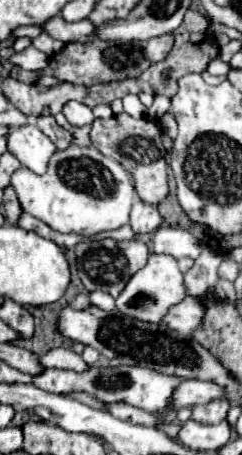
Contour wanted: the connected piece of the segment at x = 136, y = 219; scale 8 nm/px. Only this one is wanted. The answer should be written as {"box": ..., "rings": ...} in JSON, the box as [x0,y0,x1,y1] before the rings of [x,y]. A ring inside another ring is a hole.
{"box":[131,199,161,233],"rings":[[[135,199],[131,209],[131,229],[135,233],[151,233],[161,225],[161,215],[157,211],[157,205],[147,205],[141,199]]]}

